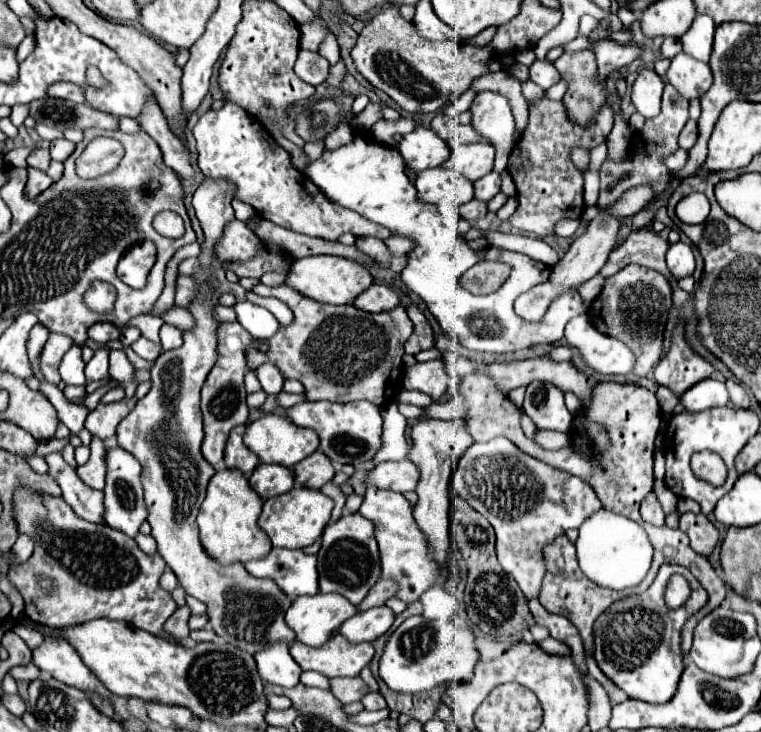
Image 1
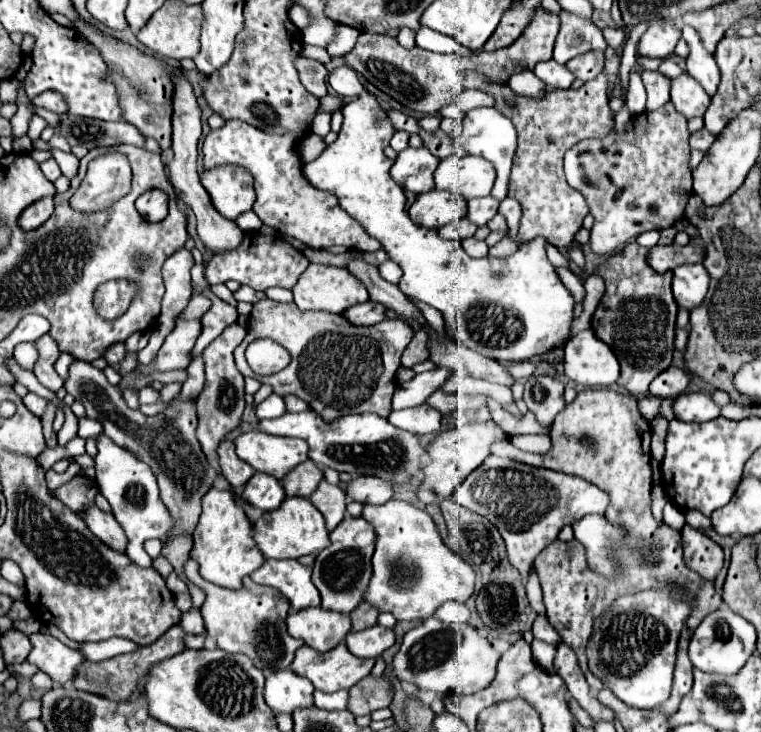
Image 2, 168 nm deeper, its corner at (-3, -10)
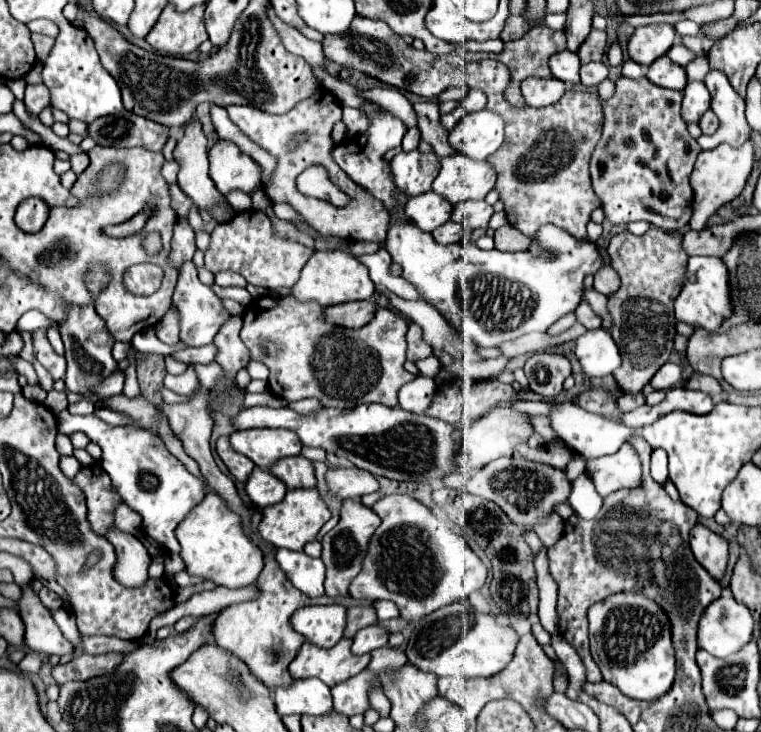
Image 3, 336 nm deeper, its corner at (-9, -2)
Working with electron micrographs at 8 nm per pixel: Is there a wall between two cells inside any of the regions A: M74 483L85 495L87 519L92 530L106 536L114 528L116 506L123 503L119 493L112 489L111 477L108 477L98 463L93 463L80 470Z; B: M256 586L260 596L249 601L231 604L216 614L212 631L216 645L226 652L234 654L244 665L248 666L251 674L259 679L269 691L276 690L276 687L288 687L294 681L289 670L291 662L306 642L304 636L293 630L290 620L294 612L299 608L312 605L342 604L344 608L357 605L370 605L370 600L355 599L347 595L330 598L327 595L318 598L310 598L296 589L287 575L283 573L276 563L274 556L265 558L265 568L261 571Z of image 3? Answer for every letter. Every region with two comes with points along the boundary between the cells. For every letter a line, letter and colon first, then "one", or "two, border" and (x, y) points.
A: one
B: one

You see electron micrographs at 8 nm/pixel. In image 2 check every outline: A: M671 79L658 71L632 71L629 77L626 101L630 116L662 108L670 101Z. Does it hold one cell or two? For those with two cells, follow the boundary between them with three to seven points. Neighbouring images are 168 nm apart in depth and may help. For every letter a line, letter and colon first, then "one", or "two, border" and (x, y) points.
A: two, border (640, 70), (639, 74), (645, 90), (645, 110)

